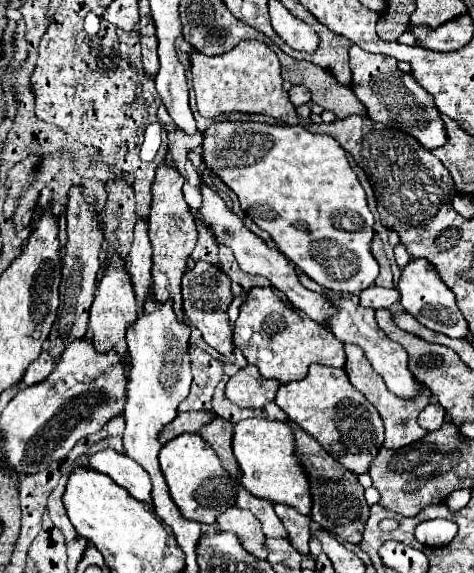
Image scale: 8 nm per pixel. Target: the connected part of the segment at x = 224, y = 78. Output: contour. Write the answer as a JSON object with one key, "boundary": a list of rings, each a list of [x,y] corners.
{"boundary":[[[241,41],[225,55],[207,57],[203,53],[191,55],[193,89],[197,95],[197,109],[203,117],[217,119],[221,113],[263,113],[285,125],[301,125],[301,117],[295,113],[287,91],[281,87],[279,59],[275,51],[263,41]]]}

